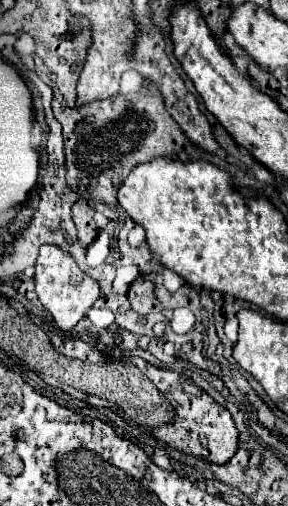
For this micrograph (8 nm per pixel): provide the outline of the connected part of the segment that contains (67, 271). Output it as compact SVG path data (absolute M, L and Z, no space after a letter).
M48 244L40 246L34 278L36 278L38 300L50 310L60 330L72 330L78 324L78 320L86 316L88 308L92 308L92 304L100 298L98 282L88 274L84 274L74 262L74 258L58 246L48 246Z

